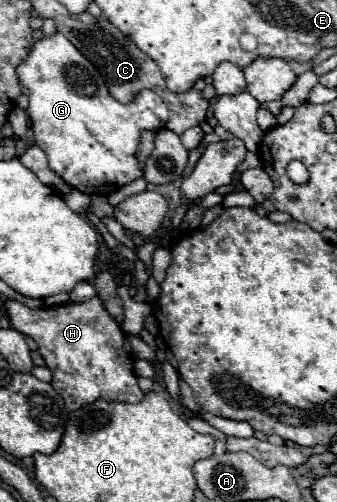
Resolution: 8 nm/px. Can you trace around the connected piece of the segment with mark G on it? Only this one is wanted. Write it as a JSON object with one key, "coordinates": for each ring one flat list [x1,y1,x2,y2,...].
{"coordinates":[[61,34,45,36,37,40,29,52,29,56,17,66,19,86,23,94,29,98,27,114,31,118,31,128,35,132,35,144,47,154,51,170,61,176,73,188,89,194,89,196,109,196,115,190,87,190,87,188,121,188,127,182,143,176,139,170,135,152,141,142,143,130,159,130,169,120,169,110,161,96,151,90,141,90,131,102,117,102,99,74,99,70]]}

